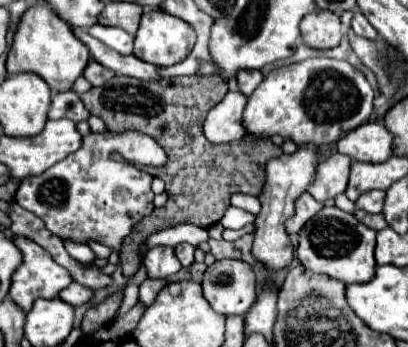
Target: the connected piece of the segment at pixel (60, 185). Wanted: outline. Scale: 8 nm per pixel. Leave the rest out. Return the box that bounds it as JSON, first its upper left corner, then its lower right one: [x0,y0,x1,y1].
[16,130,166,252]

